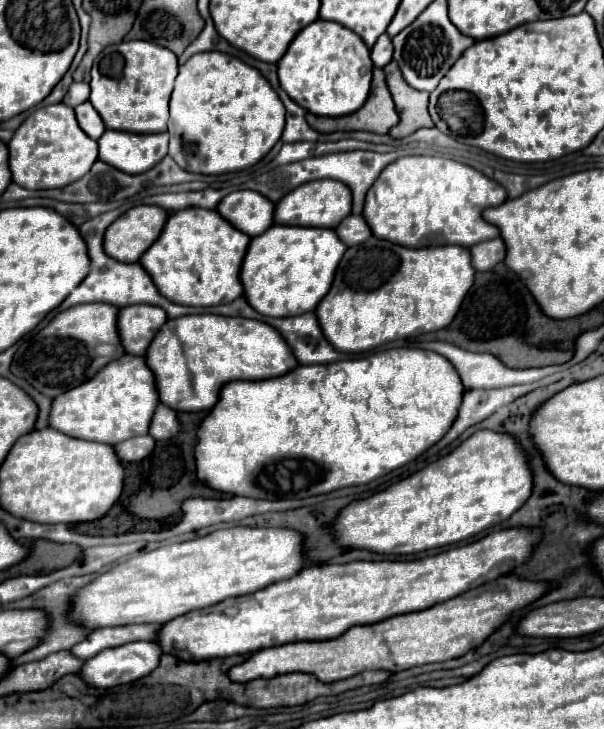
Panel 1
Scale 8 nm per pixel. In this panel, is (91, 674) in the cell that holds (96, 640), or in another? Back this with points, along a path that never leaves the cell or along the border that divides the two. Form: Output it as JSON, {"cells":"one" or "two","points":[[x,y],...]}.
{"cells":"two","points":[[83,662],[87,661],[87,659],[92,659],[105,649],[120,647],[133,641],[155,640]]}

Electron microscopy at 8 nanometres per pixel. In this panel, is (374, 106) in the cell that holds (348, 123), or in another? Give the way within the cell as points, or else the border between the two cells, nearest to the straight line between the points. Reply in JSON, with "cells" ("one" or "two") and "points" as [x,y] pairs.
{"cells":"one","points":[[356,124]]}

